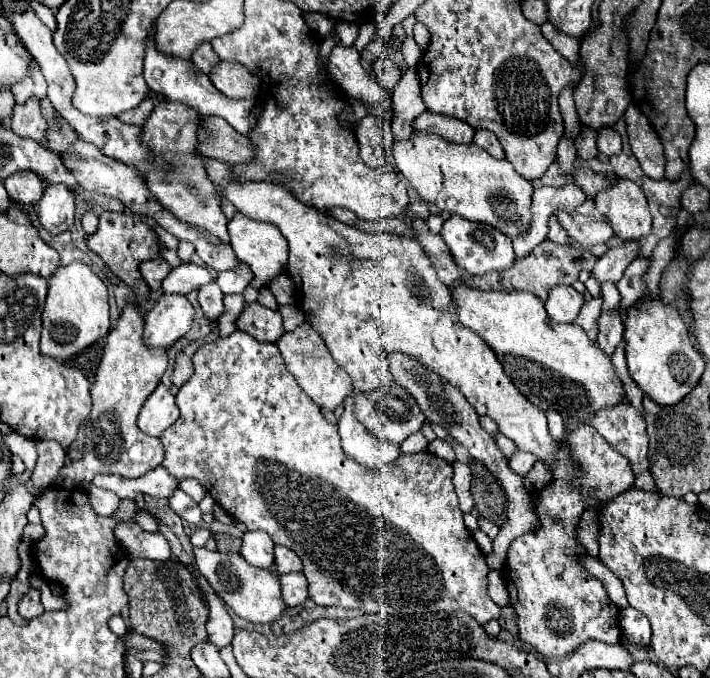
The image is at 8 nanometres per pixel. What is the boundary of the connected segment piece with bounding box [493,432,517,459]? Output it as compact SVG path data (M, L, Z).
M497 432L493 438L503 455L507 459L510 459L517 450L515 443L511 439L505 437L501 432Z

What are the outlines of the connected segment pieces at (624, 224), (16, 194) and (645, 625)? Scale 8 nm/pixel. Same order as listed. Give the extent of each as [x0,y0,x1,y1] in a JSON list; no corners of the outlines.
[[595,179,651,241],[3,173,43,205],[621,607,651,645]]

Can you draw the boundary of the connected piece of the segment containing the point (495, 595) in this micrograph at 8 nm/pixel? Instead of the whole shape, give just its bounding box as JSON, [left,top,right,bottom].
[489,571,509,607]

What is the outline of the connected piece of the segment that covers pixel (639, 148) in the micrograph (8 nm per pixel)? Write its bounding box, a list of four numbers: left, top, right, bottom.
[625,105,665,179]

